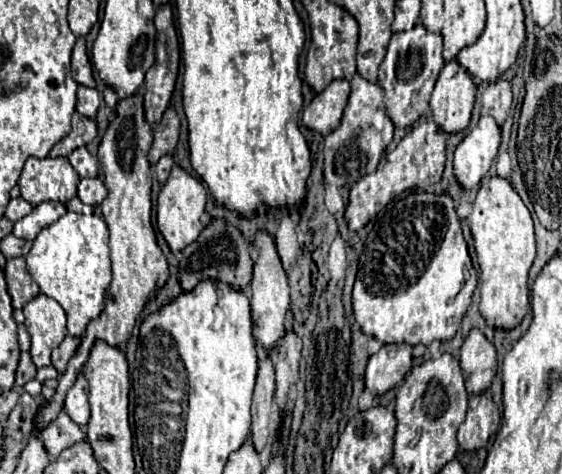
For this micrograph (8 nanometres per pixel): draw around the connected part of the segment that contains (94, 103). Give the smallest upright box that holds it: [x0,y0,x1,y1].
[75,85,99,119]

